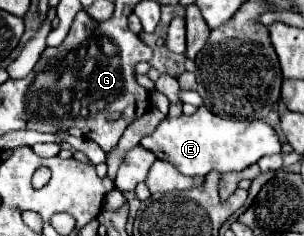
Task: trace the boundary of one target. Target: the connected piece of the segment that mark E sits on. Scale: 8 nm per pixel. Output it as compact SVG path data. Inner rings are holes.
M201 106L193 116L181 114L179 118L165 118L157 130L141 140L141 146L151 150L159 160L171 162L185 176L207 176L211 170L221 174L243 170L255 164L261 156L279 154L281 142L277 132L261 122L247 120L223 120Z

